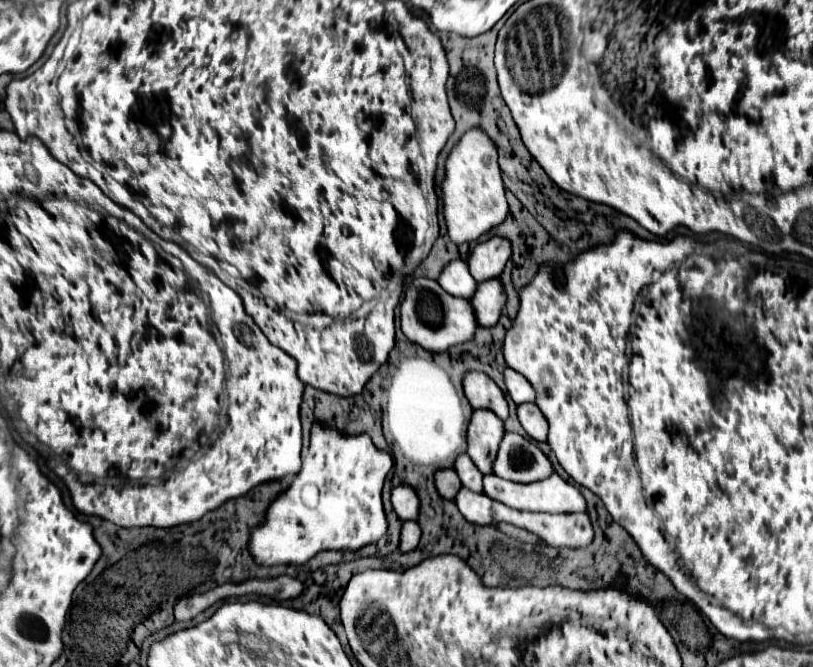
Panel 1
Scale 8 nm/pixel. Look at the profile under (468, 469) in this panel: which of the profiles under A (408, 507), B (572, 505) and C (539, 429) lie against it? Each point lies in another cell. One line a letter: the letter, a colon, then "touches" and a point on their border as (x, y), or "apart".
A: apart
B: touches (482, 484)
C: apart

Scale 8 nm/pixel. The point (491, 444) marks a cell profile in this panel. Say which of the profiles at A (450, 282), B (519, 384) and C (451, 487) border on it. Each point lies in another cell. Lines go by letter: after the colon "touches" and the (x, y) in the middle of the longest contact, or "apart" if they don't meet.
A: apart
B: apart
C: apart

